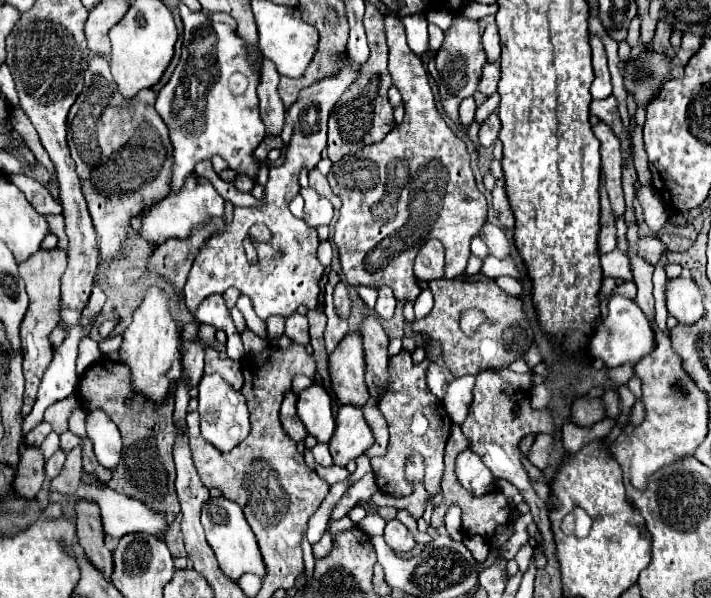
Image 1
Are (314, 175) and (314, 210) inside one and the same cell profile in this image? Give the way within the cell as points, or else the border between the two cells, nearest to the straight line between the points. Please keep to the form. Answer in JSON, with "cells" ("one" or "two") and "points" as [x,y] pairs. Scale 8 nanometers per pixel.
{"cells":"two","points":[[309,187],[327,198],[333,205],[334,210]]}

